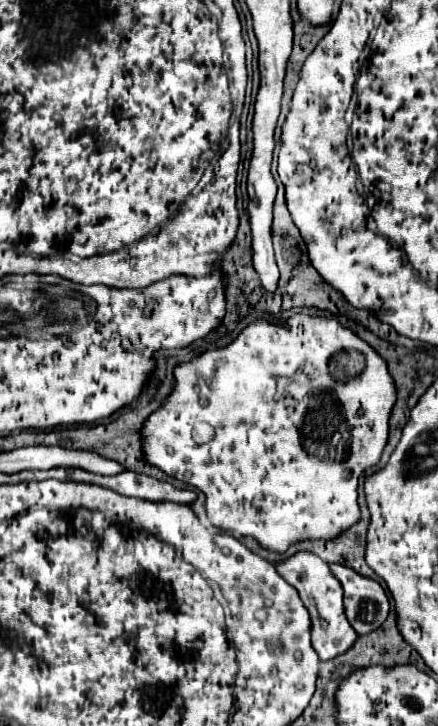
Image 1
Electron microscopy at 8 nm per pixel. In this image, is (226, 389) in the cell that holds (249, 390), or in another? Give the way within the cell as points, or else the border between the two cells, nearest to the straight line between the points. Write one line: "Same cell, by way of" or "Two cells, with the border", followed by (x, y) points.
Same cell, by way of (238, 391)

